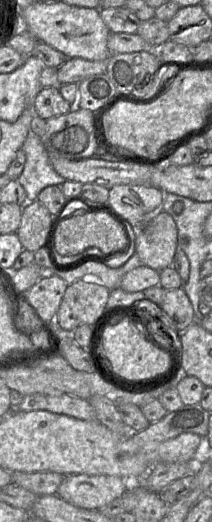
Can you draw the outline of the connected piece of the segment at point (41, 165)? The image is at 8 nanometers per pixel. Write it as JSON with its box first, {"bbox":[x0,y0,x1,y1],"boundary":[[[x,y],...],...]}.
{"bbox":[17,129,65,202],"boundary":[[[31,129],[22,149],[26,155],[26,162],[17,180],[26,192],[27,202],[32,202],[37,200],[38,194],[45,187],[61,185],[65,179],[54,170],[41,138]]]}

